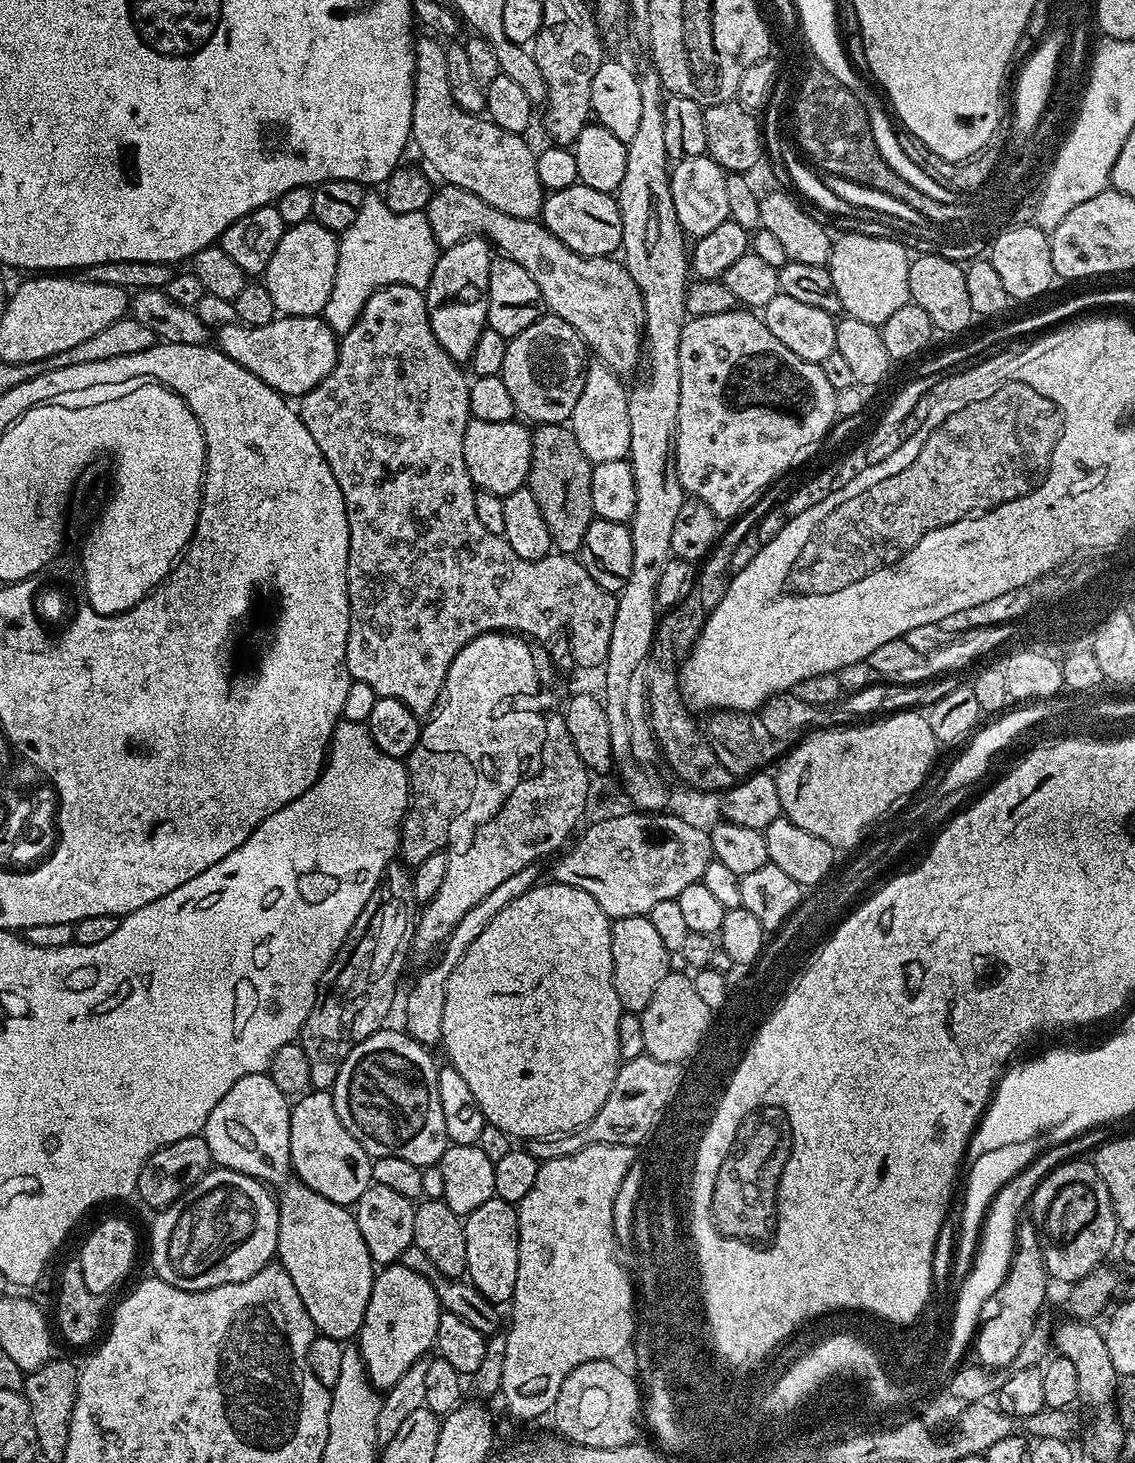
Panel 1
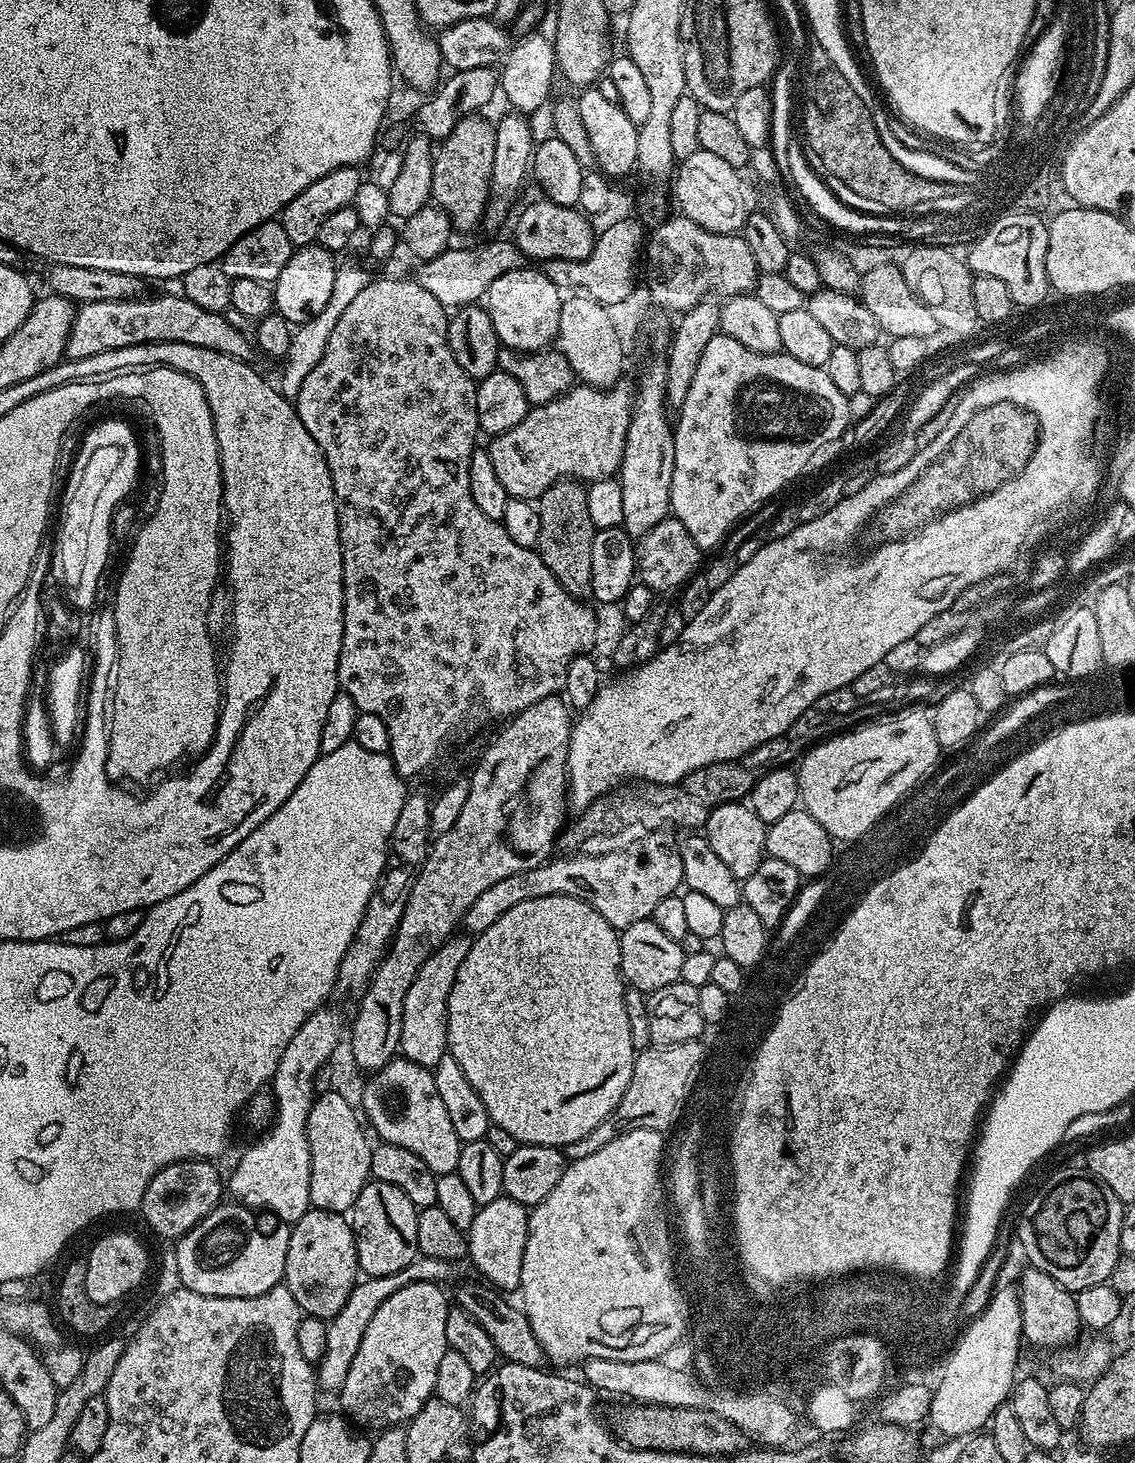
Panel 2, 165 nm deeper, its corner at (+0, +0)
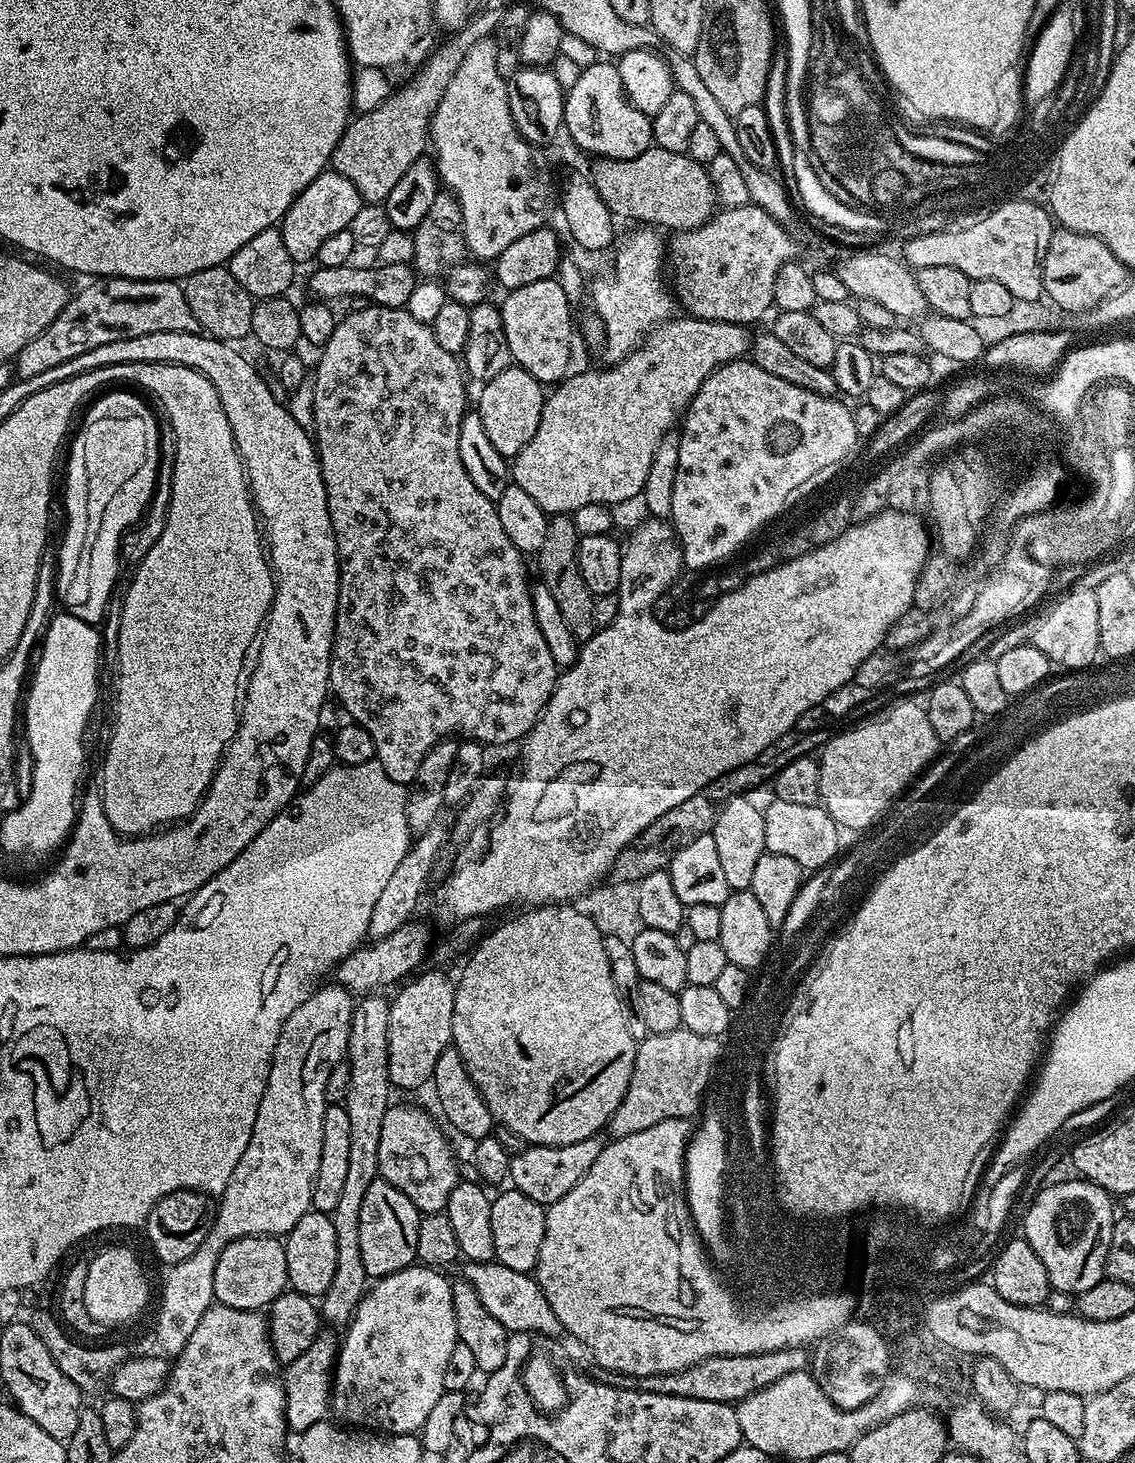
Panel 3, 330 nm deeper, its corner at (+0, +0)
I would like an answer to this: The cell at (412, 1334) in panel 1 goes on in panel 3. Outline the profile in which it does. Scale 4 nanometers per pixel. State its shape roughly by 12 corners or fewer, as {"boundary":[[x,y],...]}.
{"boundary":[[443,1271],[364,1293],[339,1345],[345,1425],[419,1433],[458,1342]]}

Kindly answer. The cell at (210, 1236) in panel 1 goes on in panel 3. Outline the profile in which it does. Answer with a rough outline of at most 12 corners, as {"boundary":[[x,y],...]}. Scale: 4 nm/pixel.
{"boundary":[[275,1236],[230,1242],[214,1266],[219,1303],[264,1310],[288,1287]]}

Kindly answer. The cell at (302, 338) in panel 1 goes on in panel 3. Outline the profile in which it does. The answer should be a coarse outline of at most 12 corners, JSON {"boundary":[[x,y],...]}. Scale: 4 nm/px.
{"boundary":[[96,278],[14,358],[27,382],[106,342],[200,332],[177,281]]}

